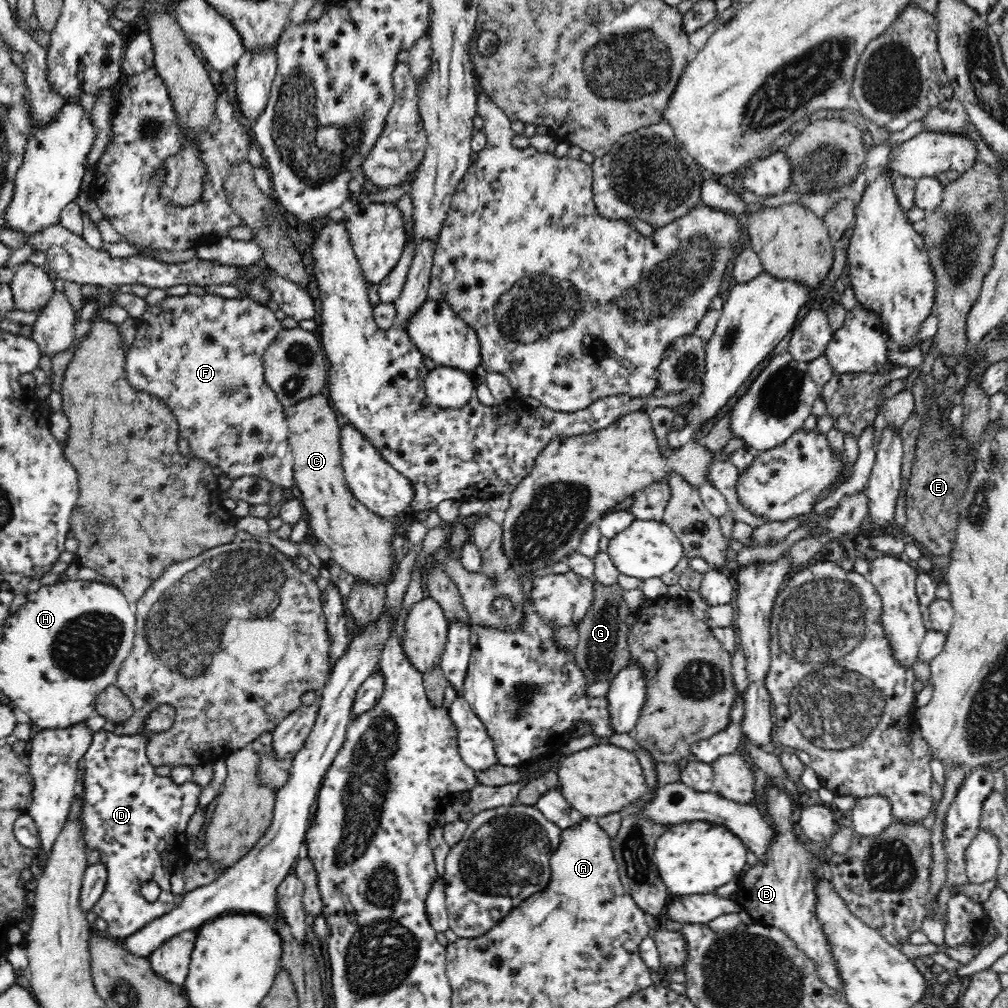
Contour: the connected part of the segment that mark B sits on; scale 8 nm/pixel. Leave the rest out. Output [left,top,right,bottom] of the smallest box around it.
[735,780,842,989]

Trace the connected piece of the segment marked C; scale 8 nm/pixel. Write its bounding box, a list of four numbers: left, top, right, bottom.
[287,395,399,584]

